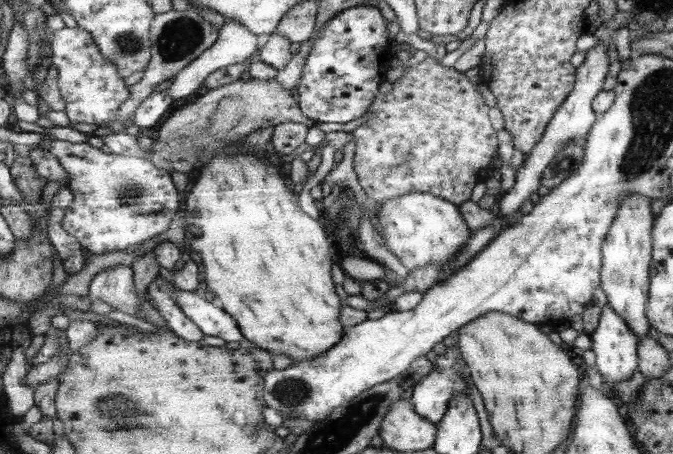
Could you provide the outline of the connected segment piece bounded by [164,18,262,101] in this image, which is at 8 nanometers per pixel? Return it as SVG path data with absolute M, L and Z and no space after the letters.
M226 18L224 20L224 25L219 30L217 37L217 42L206 49L199 58L196 58L193 62L190 62L182 71L178 72L174 78L172 78L172 85L167 88L166 91L173 100L178 100L179 98L184 98L194 94L194 91L198 90L210 76L210 74L220 70L220 68L232 67L234 64L242 64L246 59L250 59L252 54L256 54L261 45L262 39L248 31L246 27L242 26L240 21L236 21L236 18Z

